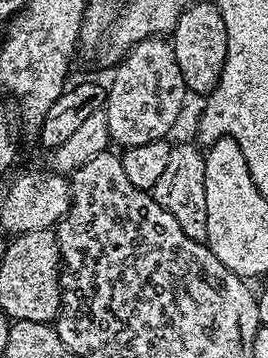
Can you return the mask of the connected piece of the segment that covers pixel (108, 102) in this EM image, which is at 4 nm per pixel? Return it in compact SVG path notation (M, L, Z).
M161 37L139 41L112 71L113 84L108 84L103 104L110 140L124 149L165 139L168 131L176 125L187 96L172 42Z

